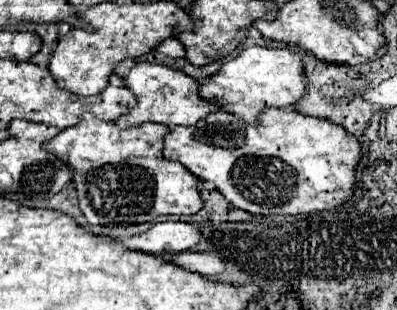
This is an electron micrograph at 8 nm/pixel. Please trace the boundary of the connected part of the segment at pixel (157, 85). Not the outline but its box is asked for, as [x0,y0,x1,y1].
[116,62,220,128]

